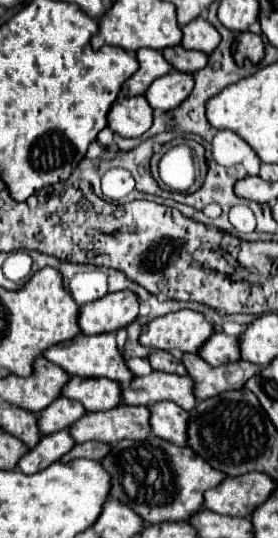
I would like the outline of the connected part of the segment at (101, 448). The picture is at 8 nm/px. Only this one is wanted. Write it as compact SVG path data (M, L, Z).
M87 441L87 443L79 443L79 445L75 445L67 455L63 455L63 457L61 457L61 461L63 461L63 463L69 463L69 461L79 459L79 457L101 461L101 459L103 459L103 455L107 455L107 451L109 451L109 449L111 449L111 445L109 445L109 443Z

